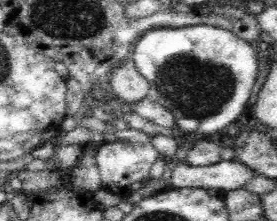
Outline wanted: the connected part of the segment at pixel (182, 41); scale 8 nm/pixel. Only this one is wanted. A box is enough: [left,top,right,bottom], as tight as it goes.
[130,24,258,135]

